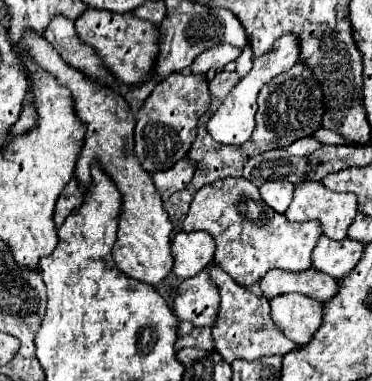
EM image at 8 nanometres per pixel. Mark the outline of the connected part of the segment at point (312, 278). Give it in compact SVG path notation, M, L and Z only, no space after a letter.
M268 270L258 282L264 298L274 298L286 292L300 292L318 302L328 302L338 292L338 280L322 274L320 270L288 272L288 270Z

